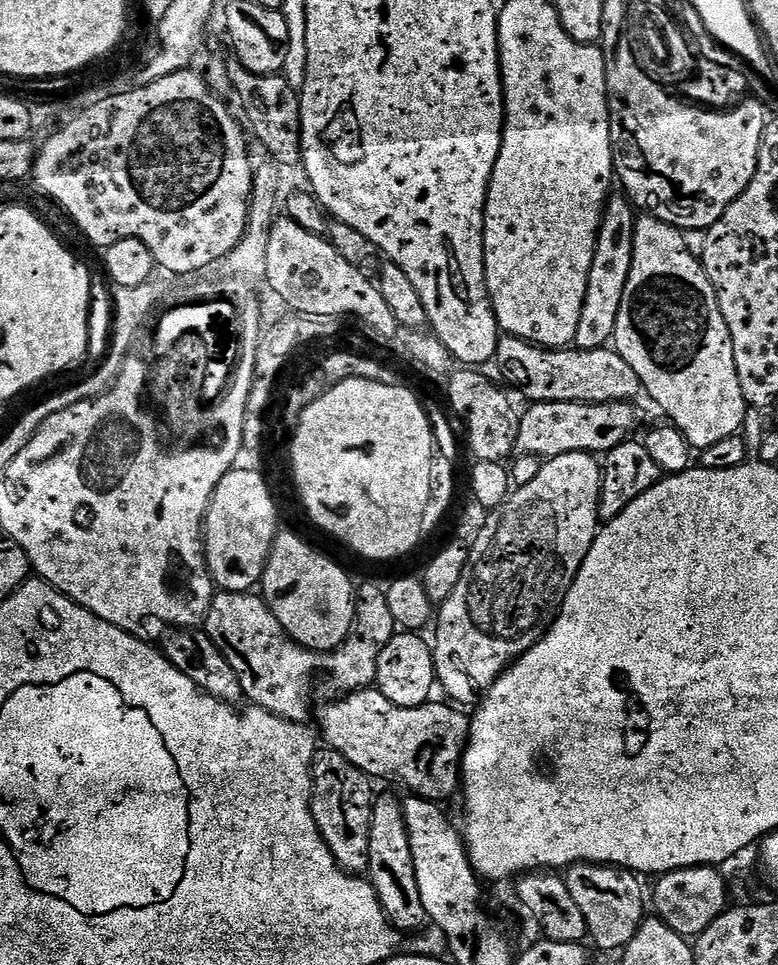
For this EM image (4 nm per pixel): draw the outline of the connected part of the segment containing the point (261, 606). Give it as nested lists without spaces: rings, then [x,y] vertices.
[[[217,591],[212,598],[212,605],[206,619],[202,624],[203,631],[224,652],[224,657],[234,666],[234,670],[240,676],[244,687],[245,697],[252,696],[251,703],[276,716],[285,716],[288,720],[297,722],[307,721],[308,699],[312,696],[312,659],[314,653],[310,648],[304,648],[296,643],[284,627],[278,622],[278,618],[269,608],[267,600],[252,592],[226,592]]]

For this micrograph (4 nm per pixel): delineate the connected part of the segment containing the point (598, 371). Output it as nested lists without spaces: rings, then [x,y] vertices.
[[[505,335],[501,339],[499,348],[496,349],[496,355],[494,357],[495,363],[500,363],[500,368],[504,371],[504,376],[512,384],[517,384],[526,395],[529,396],[529,401],[532,402],[543,402],[546,400],[582,400],[586,404],[608,404],[611,400],[626,400],[631,401],[632,396],[636,396],[639,392],[642,392],[642,385],[638,374],[635,373],[630,366],[629,362],[626,362],[625,358],[622,358],[619,353],[613,350],[611,347],[605,346],[603,348],[586,348],[579,349],[575,346],[569,346],[567,348],[548,348],[545,346],[537,346],[529,341],[519,339],[514,336]]]

